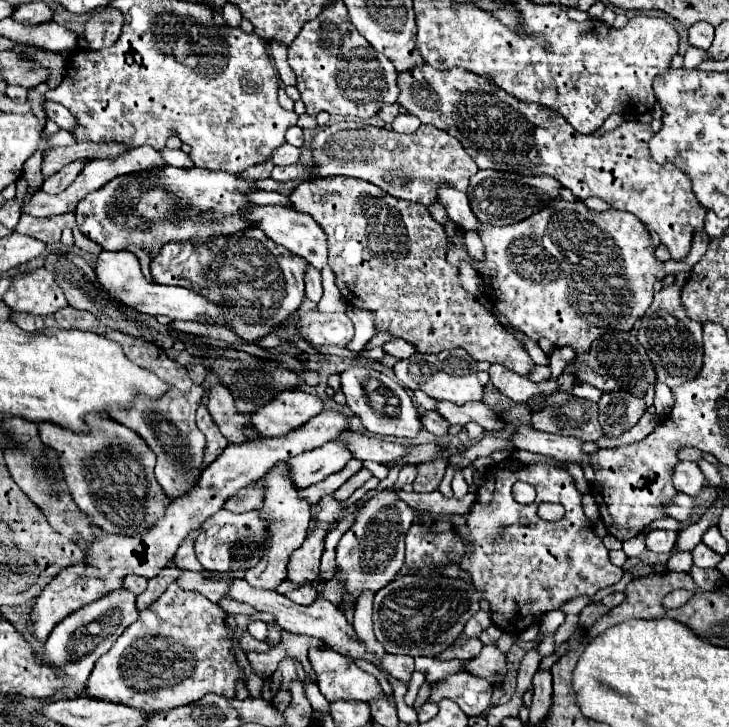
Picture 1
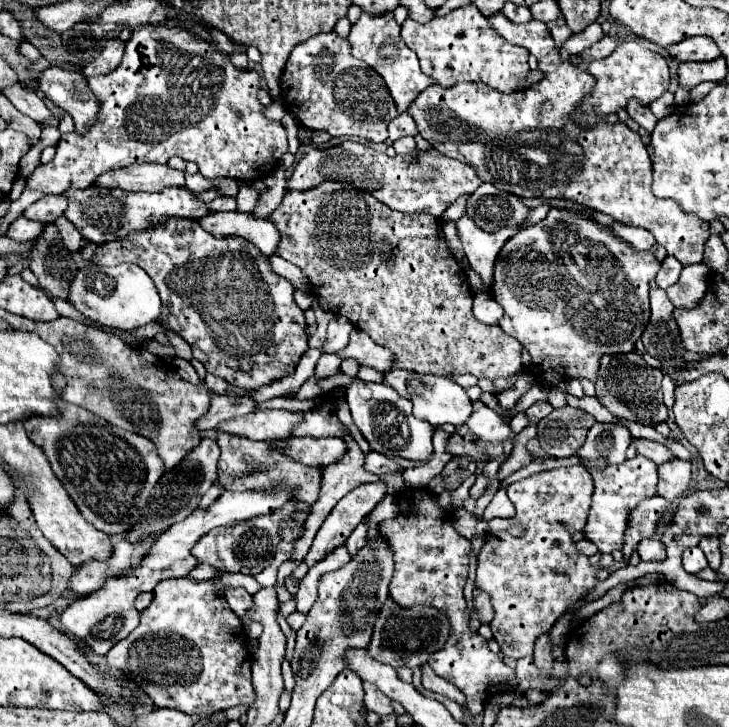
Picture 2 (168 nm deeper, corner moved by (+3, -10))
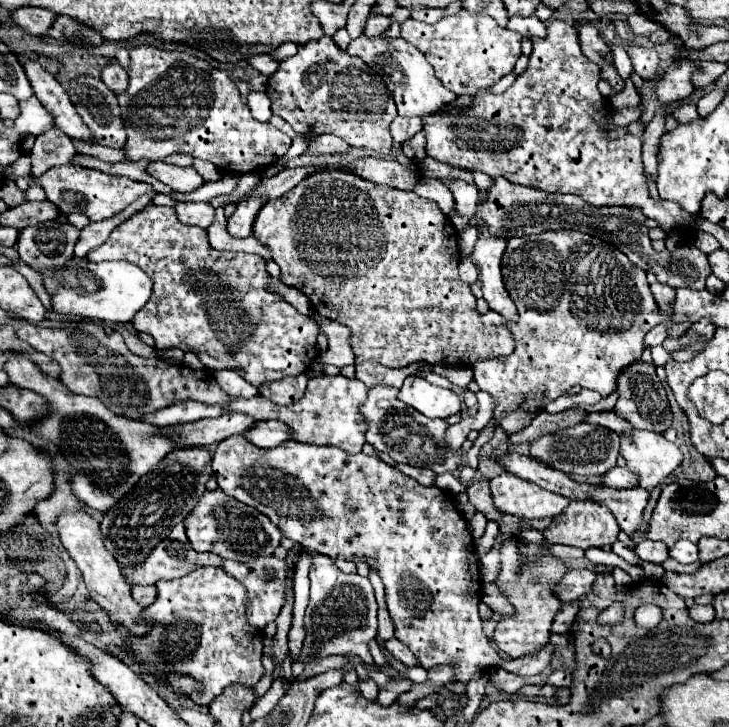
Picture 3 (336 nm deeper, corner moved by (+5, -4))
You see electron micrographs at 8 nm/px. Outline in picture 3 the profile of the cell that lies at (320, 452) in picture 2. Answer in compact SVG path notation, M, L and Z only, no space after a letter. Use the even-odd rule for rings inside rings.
M257 421L243 435L261 449L271 449L271 447L277 447L277 445L293 439L289 427L281 421Z

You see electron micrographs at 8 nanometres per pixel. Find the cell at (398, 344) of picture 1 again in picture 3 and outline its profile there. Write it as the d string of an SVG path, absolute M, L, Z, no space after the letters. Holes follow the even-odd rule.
M319 319L317 325L329 341L329 351L325 351L321 355L321 363L325 363L325 365L331 363L339 369L345 365L353 365L355 357L353 357L351 345L349 345L349 329L337 321L331 321L331 319Z

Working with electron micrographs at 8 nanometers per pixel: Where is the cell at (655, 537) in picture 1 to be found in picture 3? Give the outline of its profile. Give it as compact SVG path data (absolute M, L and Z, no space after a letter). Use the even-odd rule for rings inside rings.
M641 539L635 547L635 553L643 559L643 561L649 561L649 563L657 563L657 565L663 565L663 561L669 557L667 553L667 547L659 541L649 541L649 539Z

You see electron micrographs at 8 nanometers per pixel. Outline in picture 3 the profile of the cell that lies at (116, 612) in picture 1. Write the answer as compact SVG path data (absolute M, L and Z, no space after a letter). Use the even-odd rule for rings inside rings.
M179 523L179 525L173 527L171 535L169 535L167 539L163 539L163 541L151 551L151 555L145 559L145 563L135 565L135 567L131 567L129 571L123 571L123 575L125 575L125 579L127 579L129 585L155 585L155 583L161 581L161 579L165 579L165 581L169 581L169 579L179 579L179 577L185 577L189 571L195 571L195 569L207 567L207 565L211 565L211 567L221 567L221 565L223 565L223 559L221 559L219 555L199 553L199 551L195 551L193 547L189 547L189 539L187 539L187 535L185 535L185 527L183 527L183 523Z

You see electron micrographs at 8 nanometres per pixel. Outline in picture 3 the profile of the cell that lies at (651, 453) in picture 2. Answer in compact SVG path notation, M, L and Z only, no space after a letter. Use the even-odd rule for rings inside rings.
M593 411L593 413L587 413L583 417L583 421L607 427L615 433L629 433L631 431L631 425L625 419L621 419L615 411Z

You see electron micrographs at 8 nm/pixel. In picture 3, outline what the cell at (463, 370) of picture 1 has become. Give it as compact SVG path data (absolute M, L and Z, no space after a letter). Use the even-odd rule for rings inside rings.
M407 377L403 387L399 389L399 401L417 409L429 419L447 419L461 411L461 397L457 397L451 389L435 387L419 377Z

